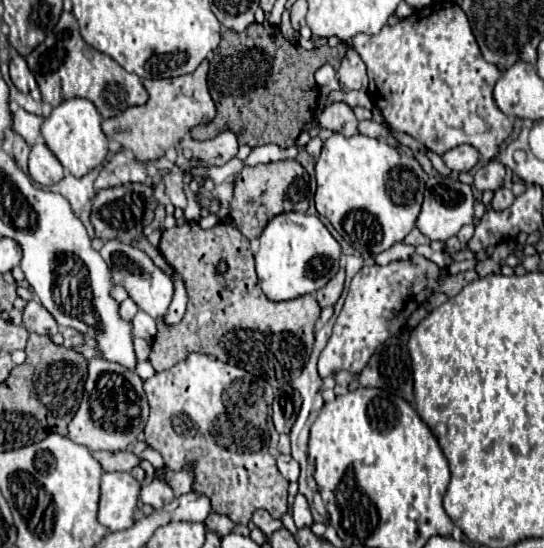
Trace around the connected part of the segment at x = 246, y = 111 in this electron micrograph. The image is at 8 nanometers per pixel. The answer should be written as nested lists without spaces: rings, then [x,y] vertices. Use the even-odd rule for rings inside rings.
[[[252,26],[250,30],[244,30],[242,34],[238,34],[238,32],[232,32],[232,30],[226,30],[226,32],[222,34],[222,40],[220,40],[220,46],[218,46],[218,48],[216,48],[216,50],[214,50],[214,52],[212,52],[210,56],[208,56],[208,60],[210,60],[210,72],[208,72],[208,86],[210,86],[210,94],[212,94],[212,100],[214,100],[214,104],[216,104],[216,110],[218,110],[218,114],[216,114],[216,118],[214,118],[214,120],[212,120],[210,124],[206,124],[206,126],[196,126],[196,128],[192,130],[192,138],[194,138],[194,140],[208,140],[208,138],[214,138],[214,136],[218,136],[218,134],[220,134],[222,130],[234,130],[234,132],[236,132],[236,136],[238,136],[238,140],[240,140],[240,144],[248,144],[250,148],[256,148],[256,146],[262,146],[262,144],[270,144],[270,142],[278,144],[280,148],[288,148],[288,144],[290,144],[290,138],[292,138],[292,142],[294,142],[294,140],[298,138],[298,134],[300,134],[300,132],[304,130],[304,124],[308,124],[308,122],[310,122],[310,118],[312,118],[312,114],[314,114],[314,110],[316,110],[316,106],[318,106],[318,88],[316,88],[316,80],[314,80],[314,72],[316,72],[316,70],[318,70],[318,68],[320,68],[320,66],[322,66],[322,64],[326,62],[326,46],[322,46],[322,48],[314,48],[314,50],[304,50],[304,48],[300,48],[300,46],[296,46],[296,44],[292,46],[292,44],[290,44],[290,42],[288,42],[288,40],[286,40],[286,38],[282,36],[280,28],[272,28],[272,42],[268,42],[264,34],[268,34],[268,32],[260,32],[260,30],[258,30],[258,26]],[[270,110],[278,110],[280,114],[276,114],[276,118],[274,118],[274,116],[270,116],[270,114],[268,114]]]

